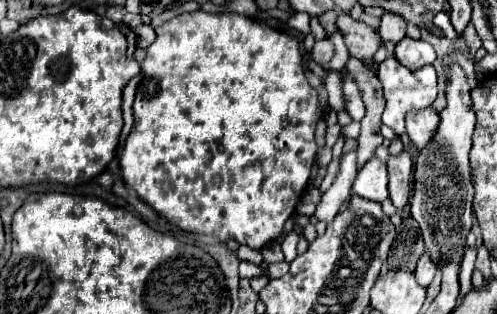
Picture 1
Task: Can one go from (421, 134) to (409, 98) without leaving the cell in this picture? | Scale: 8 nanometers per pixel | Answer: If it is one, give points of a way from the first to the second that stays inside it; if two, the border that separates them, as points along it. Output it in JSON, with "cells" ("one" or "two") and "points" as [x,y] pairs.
{"cells":"two","points":[[405,132],[406,114],[410,110],[426,109],[428,106],[432,105]]}

